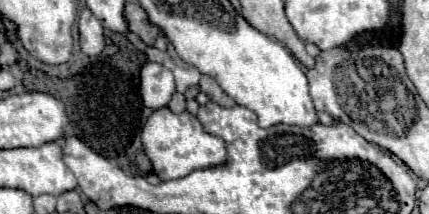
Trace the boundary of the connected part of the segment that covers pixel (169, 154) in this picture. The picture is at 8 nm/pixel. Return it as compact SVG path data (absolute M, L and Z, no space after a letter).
M168 107L158 109L148 117L142 129L142 145L144 145L144 153L152 161L154 173L162 181L186 177L194 169L212 167L226 161L226 149L222 139L214 135L206 135L206 131L202 131L202 123L196 117L192 117L188 111L176 115Z

